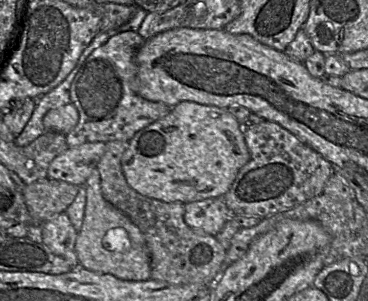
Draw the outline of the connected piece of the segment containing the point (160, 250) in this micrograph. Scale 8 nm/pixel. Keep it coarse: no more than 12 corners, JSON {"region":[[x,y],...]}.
{"region":[[128,141],[106,143],[97,164],[104,199],[141,231],[151,278],[212,285],[227,250],[190,228],[183,203],[127,183]]}

